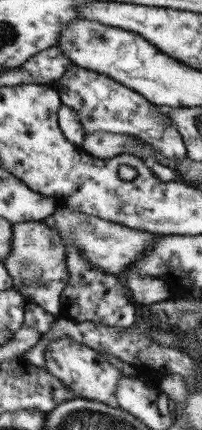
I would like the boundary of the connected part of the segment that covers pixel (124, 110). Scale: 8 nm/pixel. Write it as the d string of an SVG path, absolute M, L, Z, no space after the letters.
M72 64L49 87L57 91L59 100L76 112L78 121L86 133L93 131L107 131L108 133L122 133L136 136L146 144L158 148L175 167L186 159L185 145L177 129L168 124L168 118L159 115L157 109L145 97L120 85L107 75L88 71Z

